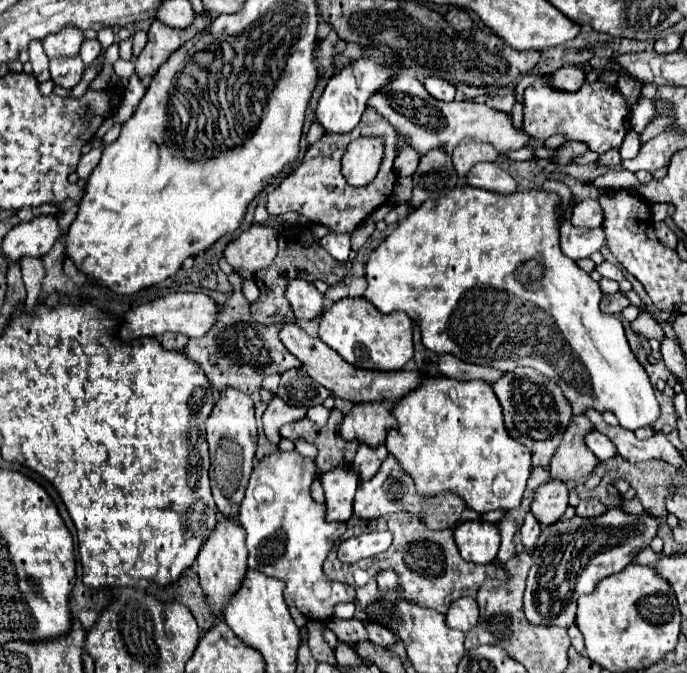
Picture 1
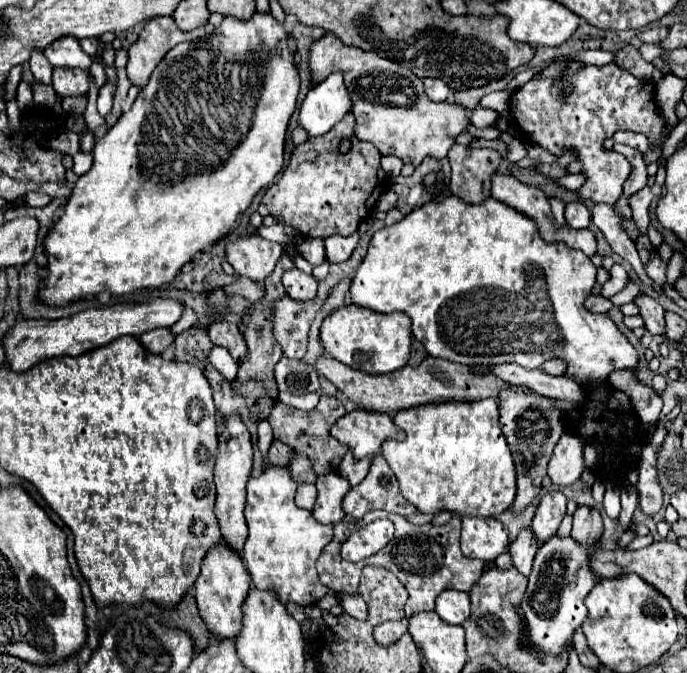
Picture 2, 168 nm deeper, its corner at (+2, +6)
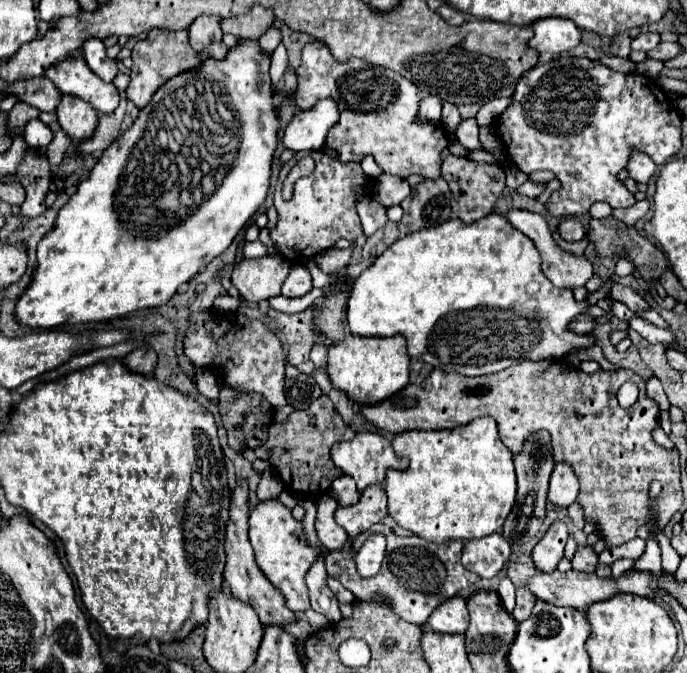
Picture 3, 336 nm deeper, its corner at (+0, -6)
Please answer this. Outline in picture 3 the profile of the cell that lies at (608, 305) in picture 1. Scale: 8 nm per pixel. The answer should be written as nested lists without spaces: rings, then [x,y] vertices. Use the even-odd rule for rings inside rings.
[[[578,314],[568,324],[568,330],[572,330],[574,334],[590,334],[594,330],[594,318],[590,318],[588,314]]]

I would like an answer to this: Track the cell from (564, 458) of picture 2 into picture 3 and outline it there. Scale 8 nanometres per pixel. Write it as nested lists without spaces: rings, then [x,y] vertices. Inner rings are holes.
[[[556,464],[550,476],[548,500],[558,508],[568,508],[578,496],[578,478],[566,464]]]

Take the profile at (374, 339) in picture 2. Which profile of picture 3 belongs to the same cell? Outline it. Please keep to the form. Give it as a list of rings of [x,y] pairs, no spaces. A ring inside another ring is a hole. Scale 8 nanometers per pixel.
[[[348,334],[340,344],[328,348],[328,366],[326,372],[332,380],[332,386],[346,394],[358,406],[380,404],[408,384],[408,364],[410,358],[404,352],[404,338],[392,336],[392,340],[356,340]]]

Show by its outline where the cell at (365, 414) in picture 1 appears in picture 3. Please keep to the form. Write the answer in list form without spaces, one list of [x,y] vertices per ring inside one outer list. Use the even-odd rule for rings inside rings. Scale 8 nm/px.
[[[358,432],[350,442],[338,442],[332,446],[332,460],[342,474],[348,474],[356,480],[358,490],[362,492],[370,484],[380,484],[386,478],[388,470],[406,470],[408,462],[396,458],[390,440],[374,432]]]

